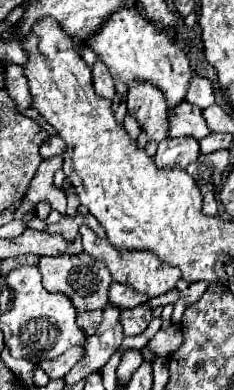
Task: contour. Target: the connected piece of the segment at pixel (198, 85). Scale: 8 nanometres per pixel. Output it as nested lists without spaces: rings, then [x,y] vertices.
[[[192,75],[192,81],[190,81],[188,93],[186,93],[186,101],[194,103],[194,105],[198,105],[202,109],[212,105],[214,103],[214,91],[212,91],[210,81],[206,77]]]

